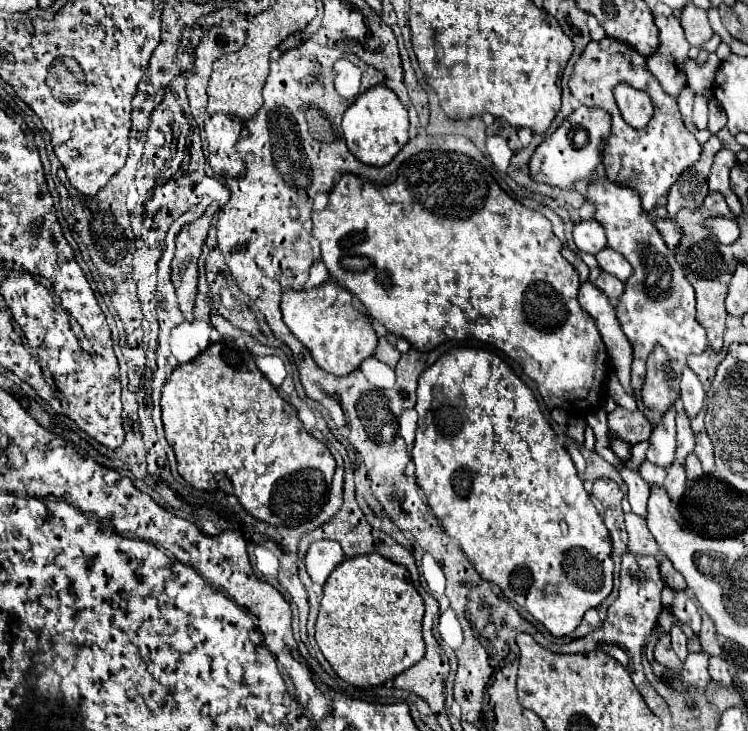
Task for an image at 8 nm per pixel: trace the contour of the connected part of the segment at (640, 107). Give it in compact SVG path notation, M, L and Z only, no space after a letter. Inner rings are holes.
M620 83L618 87L614 87L614 99L624 121L636 129L644 128L653 116L650 95L646 95L646 91L630 87L628 83Z

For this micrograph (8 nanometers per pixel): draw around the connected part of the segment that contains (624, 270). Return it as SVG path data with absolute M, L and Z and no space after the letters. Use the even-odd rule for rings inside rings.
M610 247L602 249L600 253L596 253L596 259L598 259L598 265L600 265L602 271L612 273L612 275L618 277L622 283L626 283L626 279L632 275L632 265L630 265L620 253L616 253L616 251L610 249Z

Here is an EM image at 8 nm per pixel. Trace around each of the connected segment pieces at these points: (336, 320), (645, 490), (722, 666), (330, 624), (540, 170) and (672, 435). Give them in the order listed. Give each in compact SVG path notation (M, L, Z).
M328 281L310 291L288 289L282 295L282 315L288 329L304 343L304 347L312 353L316 365L326 373L338 377L350 375L366 357L374 355L378 337L368 315L354 307L352 295L336 281Z
M618 469L624 483L628 485L628 501L632 505L632 513L646 517L646 501L650 497L650 485L636 473L628 469Z
M710 657L710 675L716 683L724 683L724 685L732 685L732 677L728 673L728 665L722 657Z
M378 553L352 557L344 559L344 563L334 569L324 585L316 621L316 643L340 679L354 687L376 687L388 679L394 679L424 657L422 617L424 601L410 583L406 567L388 561Z
M580 105L546 141L542 141L530 157L528 171L536 183L546 183L560 189L574 189L578 181L592 181L598 165L602 165L602 147L610 137L610 115L604 109L588 109Z
M674 407L662 417L650 435L650 447L646 459L658 467L670 467L674 463L676 451L676 425L674 425Z

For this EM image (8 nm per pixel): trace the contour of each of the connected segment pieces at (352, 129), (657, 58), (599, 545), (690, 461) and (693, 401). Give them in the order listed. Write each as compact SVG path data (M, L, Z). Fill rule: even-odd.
M374 85L368 91L360 93L356 101L346 109L342 131L348 149L362 163L382 167L388 165L408 141L408 111L392 89L388 89L386 85Z
M656 15L656 27L660 31L660 47L654 55L646 57L646 69L660 81L670 97L678 99L680 91L688 85L684 63L688 61L690 43L676 17Z
M454 347L420 375L416 411L420 415L412 449L416 481L446 533L458 539L484 581L496 583L504 597L526 609L552 635L570 635L584 613L598 607L612 591L612 545L604 521L576 475L568 451L556 441L534 393L496 353Z
M692 453L686 457L686 463L684 463L684 469L686 469L686 475L688 479L700 479L704 473L702 473L702 465L698 461L698 457Z
M684 367L682 371L682 381L680 381L680 399L684 403L684 411L690 419L694 419L698 415L698 411L704 405L704 389L702 383L698 381L698 377Z

